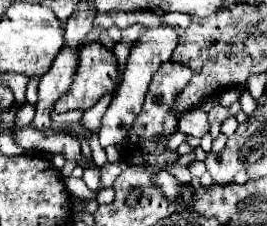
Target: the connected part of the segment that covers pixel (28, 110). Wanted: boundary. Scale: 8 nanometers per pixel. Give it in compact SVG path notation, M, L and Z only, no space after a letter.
M24 103L22 107L18 107L18 111L16 111L16 127L30 125L32 119L34 119L34 105Z

